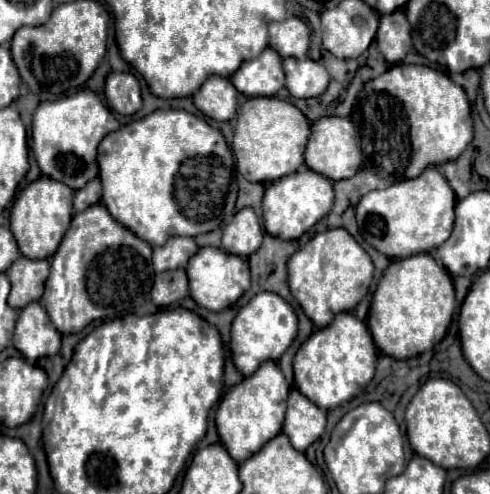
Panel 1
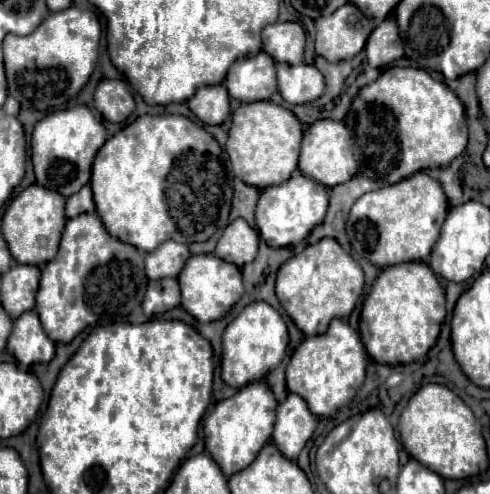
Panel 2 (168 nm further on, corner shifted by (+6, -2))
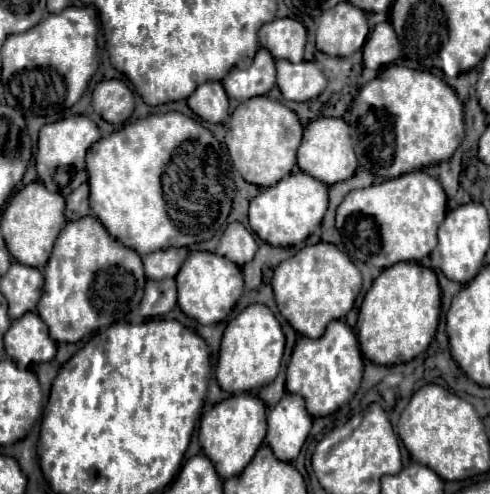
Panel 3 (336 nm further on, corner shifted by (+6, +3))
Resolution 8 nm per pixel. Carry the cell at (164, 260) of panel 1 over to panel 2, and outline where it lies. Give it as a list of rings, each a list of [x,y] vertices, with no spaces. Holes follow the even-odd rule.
[[[165,241],[161,247],[157,247],[157,251],[145,255],[145,273],[153,281],[163,277],[177,277],[189,257],[191,253],[187,245]]]

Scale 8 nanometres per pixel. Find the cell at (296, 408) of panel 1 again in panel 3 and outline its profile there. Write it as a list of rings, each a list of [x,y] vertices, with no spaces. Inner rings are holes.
[[[285,394],[281,398],[281,402],[269,410],[267,422],[269,422],[269,428],[267,428],[265,442],[271,446],[271,450],[275,446],[275,456],[279,460],[293,462],[299,456],[301,446],[305,444],[305,440],[307,440],[307,436],[311,432],[311,422],[313,422],[309,412],[305,410],[305,400],[299,394]]]

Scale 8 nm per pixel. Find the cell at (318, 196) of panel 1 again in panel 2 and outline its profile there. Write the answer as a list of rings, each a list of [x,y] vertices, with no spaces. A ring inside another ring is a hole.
[[[293,173],[293,177],[287,179],[285,183],[261,191],[255,209],[255,227],[261,239],[265,239],[269,247],[297,245],[311,233],[313,227],[317,227],[323,221],[327,213],[327,205],[329,205],[329,193],[325,185],[309,179],[307,175]]]

